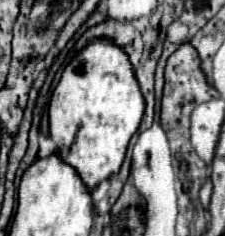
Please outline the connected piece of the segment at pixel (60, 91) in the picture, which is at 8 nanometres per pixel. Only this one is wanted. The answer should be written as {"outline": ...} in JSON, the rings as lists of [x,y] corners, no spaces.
{"outline":[[[106,36],[90,40],[64,68],[60,82],[52,92],[48,114],[50,136],[58,146],[56,152],[60,152],[60,156],[64,156],[64,160],[68,160],[68,164],[72,164],[80,176],[84,176],[84,184],[88,184],[90,190],[94,190],[100,180],[116,174],[124,162],[128,142],[136,134],[144,116],[144,96],[140,92],[128,52]]]}

